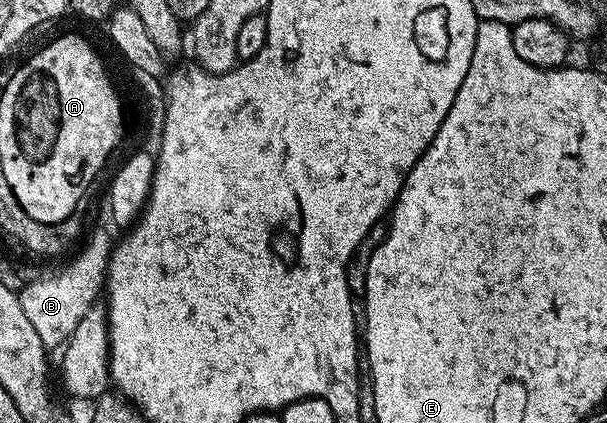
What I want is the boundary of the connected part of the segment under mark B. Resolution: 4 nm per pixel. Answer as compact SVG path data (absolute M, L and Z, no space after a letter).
M97 228L91 242L71 261L67 268L51 278L24 285L19 294L22 310L28 315L33 330L49 350L62 347L77 328L81 318L98 301L106 283L108 262L111 260L113 239L107 229Z

